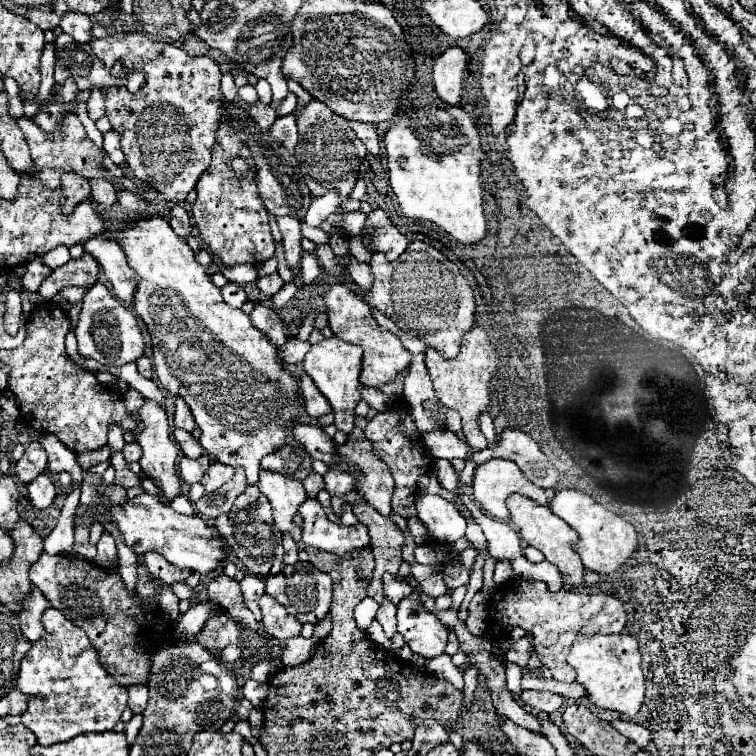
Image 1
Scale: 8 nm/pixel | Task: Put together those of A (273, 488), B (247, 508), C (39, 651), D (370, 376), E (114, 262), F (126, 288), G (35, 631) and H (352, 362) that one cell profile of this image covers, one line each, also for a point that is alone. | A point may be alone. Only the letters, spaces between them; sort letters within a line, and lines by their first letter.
A
B
C
D
E F
G
H

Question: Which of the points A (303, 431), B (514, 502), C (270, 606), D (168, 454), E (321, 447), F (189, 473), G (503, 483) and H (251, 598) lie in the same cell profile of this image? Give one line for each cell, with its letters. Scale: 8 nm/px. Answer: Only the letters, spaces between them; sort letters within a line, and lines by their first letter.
A E
B
C
D
F
G
H

